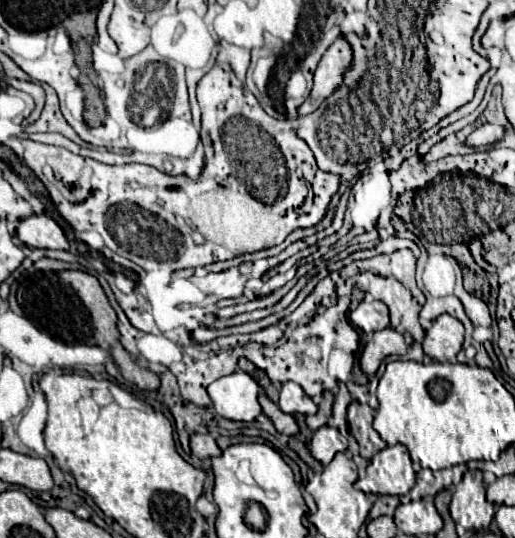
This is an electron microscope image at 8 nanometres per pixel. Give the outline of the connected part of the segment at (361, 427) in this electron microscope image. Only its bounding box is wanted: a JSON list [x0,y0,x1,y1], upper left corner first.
[347,401,387,459]

